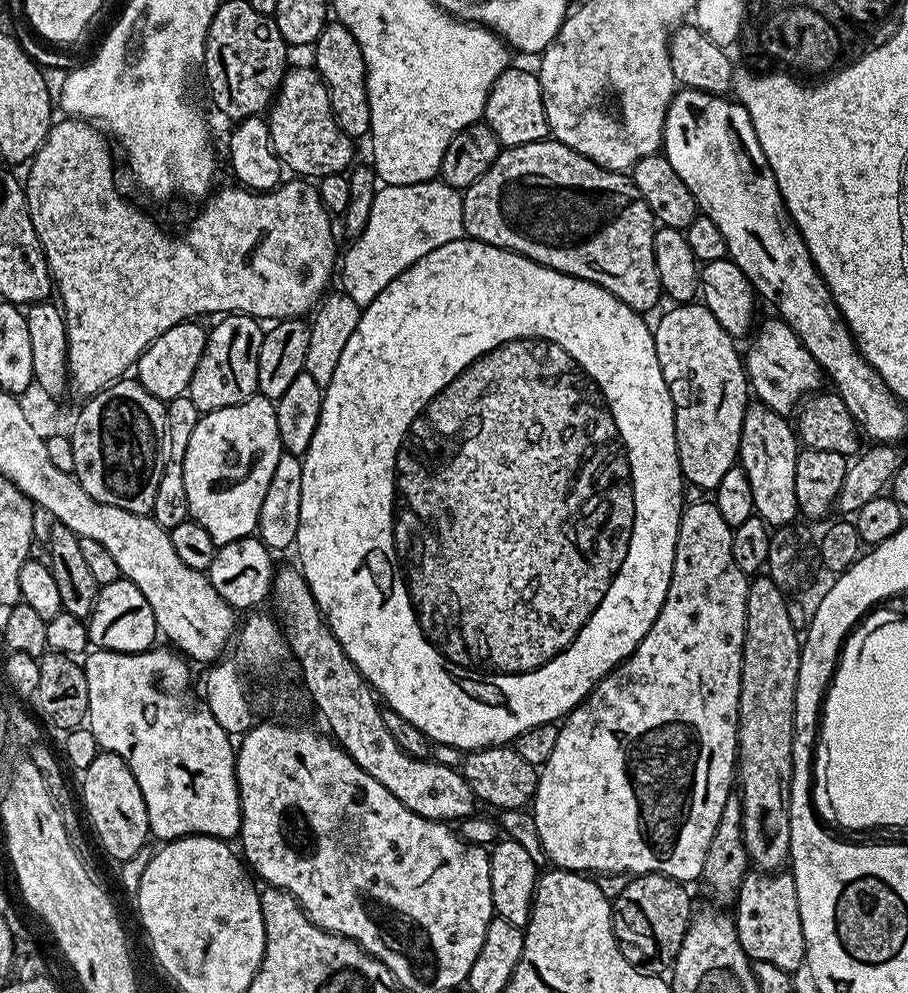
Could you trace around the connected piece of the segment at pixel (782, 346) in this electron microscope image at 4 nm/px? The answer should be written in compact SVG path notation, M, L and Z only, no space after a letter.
M775 314L769 316L769 320L759 321L760 329L758 324L747 341L748 349L743 349L744 370L748 373L751 395L778 415L788 418L797 411L805 396L821 391L822 373L818 362L814 362L814 354L802 346L792 327Z

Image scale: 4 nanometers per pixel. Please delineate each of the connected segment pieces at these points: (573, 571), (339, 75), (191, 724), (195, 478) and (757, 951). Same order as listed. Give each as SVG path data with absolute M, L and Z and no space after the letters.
M471 238L448 242L419 258L408 269L402 270L372 302L362 308L357 329L351 334L345 350L342 351L330 384L323 389L324 401L318 426L314 430L314 438L310 438L310 446L302 457L302 514L298 518L294 552L300 555L298 567L304 573L304 581L314 594L321 616L324 617L334 638L338 638L342 650L346 650L350 662L358 666L366 683L378 694L387 708L402 714L406 722L418 726L418 730L422 730L422 734L433 744L445 744L461 750L508 746L515 741L518 734L522 734L522 730L530 730L530 726L559 721L573 708L577 708L612 669L624 663L636 651L650 626L654 626L654 618L658 618L662 602L666 602L666 590L670 586L674 570L674 550L678 542L680 514L686 503L686 481L680 475L676 449L676 407L670 398L666 378L662 378L662 370L658 366L656 337L650 324L644 320L647 319L641 313L635 312L630 306L626 306L626 302L622 302L606 289L599 288L594 282L586 282L582 278L574 278L570 274L562 274L558 270L542 266L529 256L521 256L511 248L499 248Z
M329 22L322 30L322 34L318 34L314 51L316 51L314 67L330 94L330 106L334 110L338 126L347 136L367 137L370 133L370 102L366 90L366 62L362 58L362 50L354 34L350 34L350 30L346 30L344 24Z
M153 647L146 652L92 650L83 657L82 667L86 674L86 690L88 691L87 727L92 729L94 738L99 742L103 751L112 752L118 758L122 758L126 766L130 766L130 774L134 774L138 782L138 790L142 790L142 798L146 802L148 831L155 839L157 836L160 842L167 842L180 840L184 836L213 836L215 840L231 841L240 834L240 791L236 781L236 748L233 737L229 736L226 730L222 730L222 726L218 726L214 714L210 714L207 703L197 693L197 697L192 693L192 672L188 669L189 661L171 647L160 647Z
M255 395L234 406L205 412L190 434L190 442L184 455L184 481L188 515L214 538L216 545L229 544L256 532L256 523L262 510L262 498L266 498L266 486L274 478L274 466L282 454L276 406L265 396Z
M791 871L745 876L740 893L734 901L735 908L738 942L749 960L770 962L789 974L795 973L794 970L799 964L801 967L805 963L802 918L798 910L798 886Z

